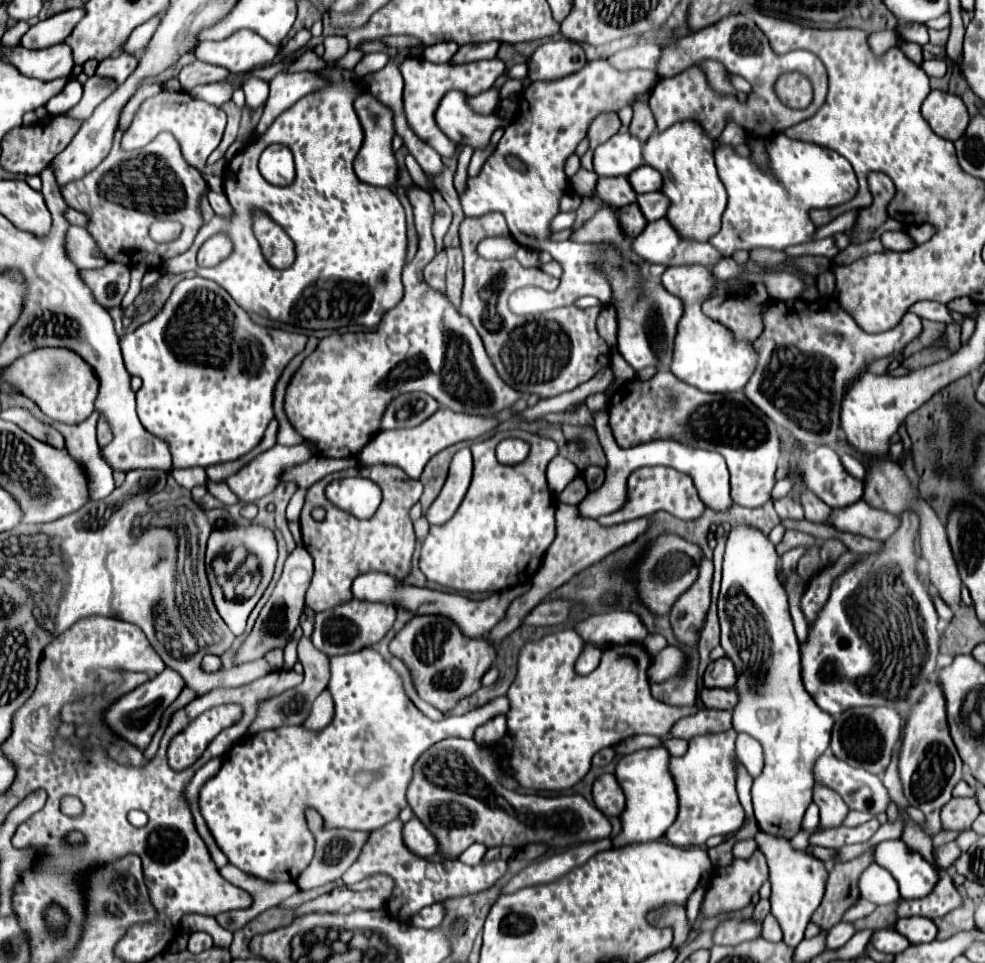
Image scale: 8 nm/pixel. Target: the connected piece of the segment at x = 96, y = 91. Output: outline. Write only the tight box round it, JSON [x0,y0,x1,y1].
[67,75,117,121]

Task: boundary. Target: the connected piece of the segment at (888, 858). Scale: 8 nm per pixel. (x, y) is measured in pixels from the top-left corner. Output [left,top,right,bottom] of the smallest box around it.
[873,839,937,899]

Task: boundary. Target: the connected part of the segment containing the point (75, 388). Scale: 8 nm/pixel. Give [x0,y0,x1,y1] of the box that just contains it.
[1,347,99,425]

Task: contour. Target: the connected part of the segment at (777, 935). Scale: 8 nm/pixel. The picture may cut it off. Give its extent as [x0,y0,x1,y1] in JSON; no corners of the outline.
[761,915,783,941]

